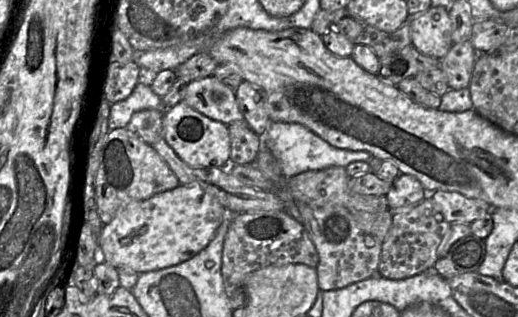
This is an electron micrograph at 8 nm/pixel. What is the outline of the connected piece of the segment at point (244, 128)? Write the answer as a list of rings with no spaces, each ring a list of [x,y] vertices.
[[[233,122],[228,126],[230,136],[230,162],[236,165],[251,164],[262,146],[262,138],[248,124]]]

